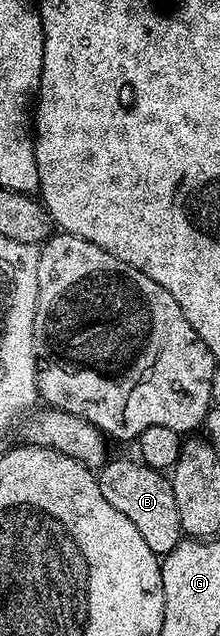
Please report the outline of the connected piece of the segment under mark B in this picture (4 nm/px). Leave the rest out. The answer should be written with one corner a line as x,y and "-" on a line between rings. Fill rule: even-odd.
109,458
98,471
98,489
102,489
102,497
118,509
138,529
142,541
150,545
155,555
169,555
182,538
178,505
174,501
174,489
171,478
165,472
147,467
139,458
115,459

